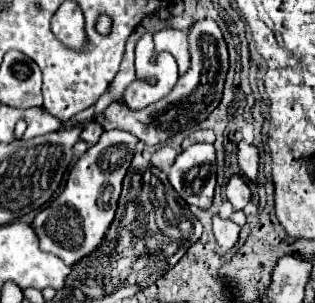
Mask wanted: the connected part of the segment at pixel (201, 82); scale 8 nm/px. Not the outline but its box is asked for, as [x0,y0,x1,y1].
[96,18,228,146]

